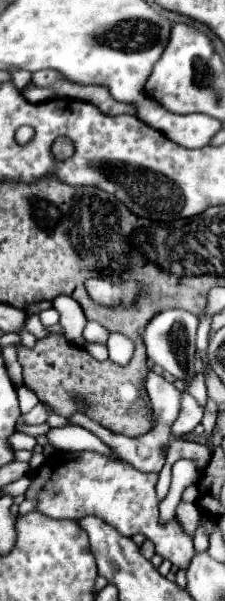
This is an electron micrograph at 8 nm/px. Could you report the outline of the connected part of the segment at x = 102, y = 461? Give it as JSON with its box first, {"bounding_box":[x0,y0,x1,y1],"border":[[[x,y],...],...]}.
{"bounding_box":[25,452,195,570],"border":[[[63,452],[33,472],[33,484],[25,496],[35,498],[39,502],[37,510],[55,520],[79,520],[91,514],[115,526],[125,536],[143,534],[155,544],[163,560],[187,570],[195,554],[193,538],[187,536],[175,520],[165,526],[159,524],[155,484],[157,474],[145,474],[122,460],[99,456],[97,452]]]}

